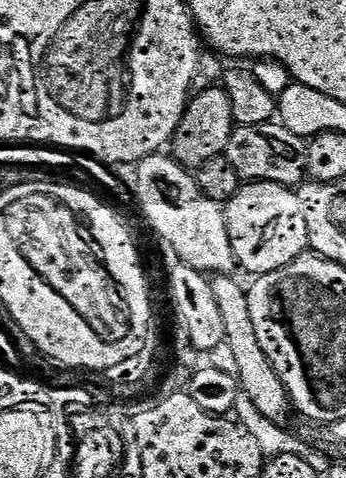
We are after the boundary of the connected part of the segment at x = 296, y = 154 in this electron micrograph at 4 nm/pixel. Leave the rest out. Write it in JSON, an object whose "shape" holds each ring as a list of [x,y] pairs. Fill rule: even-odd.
{"shape":[[[279,123],[236,125],[228,141],[226,156],[234,163],[240,177],[249,182],[269,181],[285,187],[300,187],[308,177],[308,141]]]}

